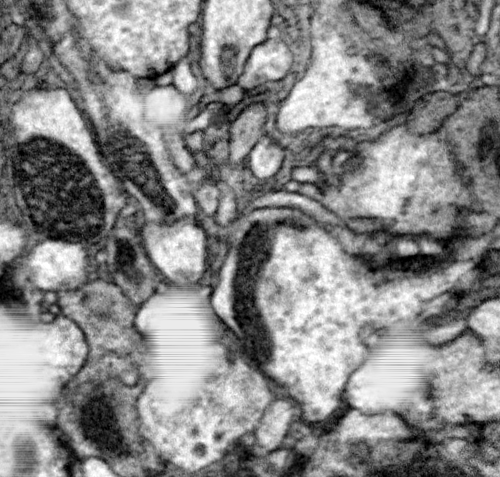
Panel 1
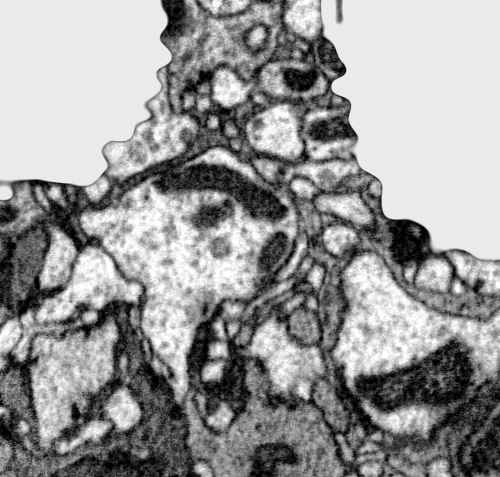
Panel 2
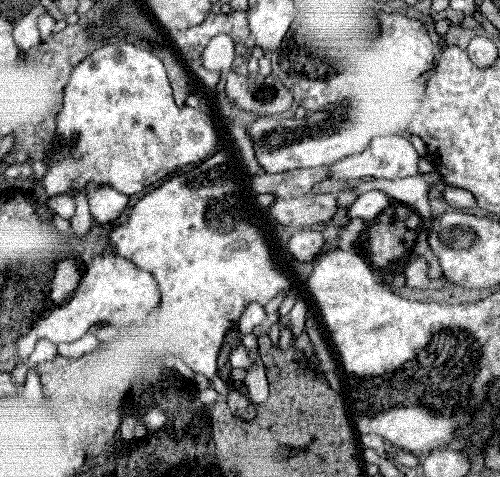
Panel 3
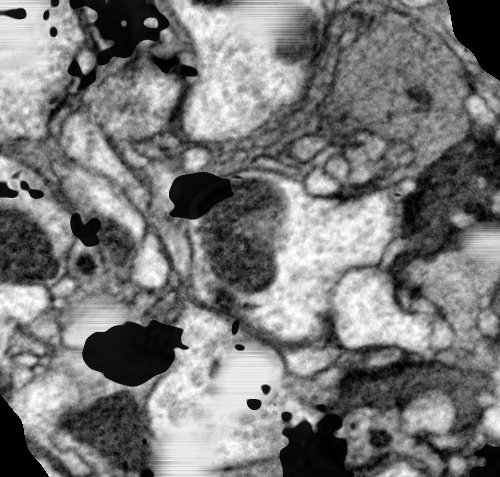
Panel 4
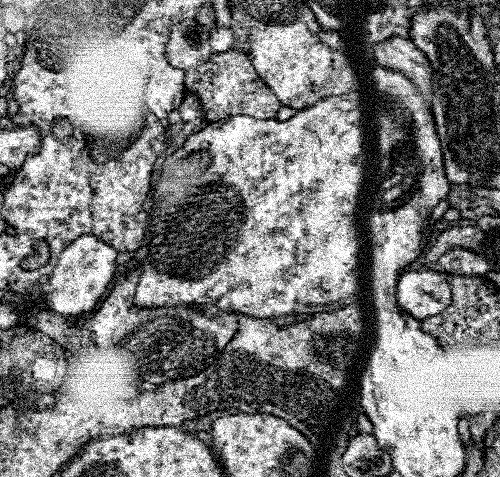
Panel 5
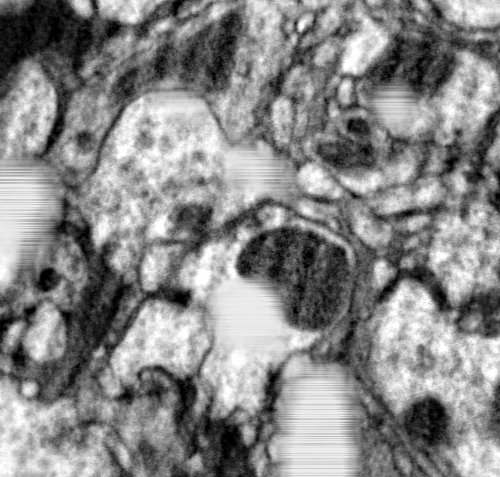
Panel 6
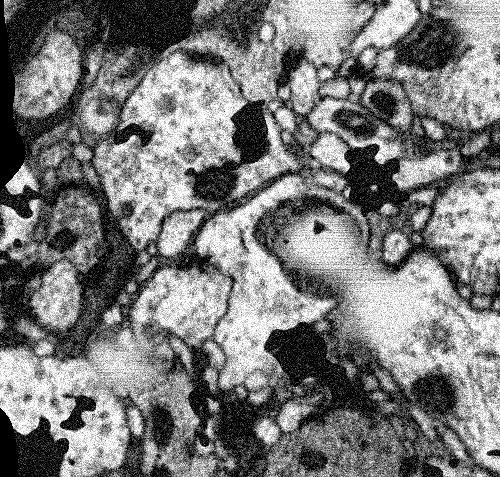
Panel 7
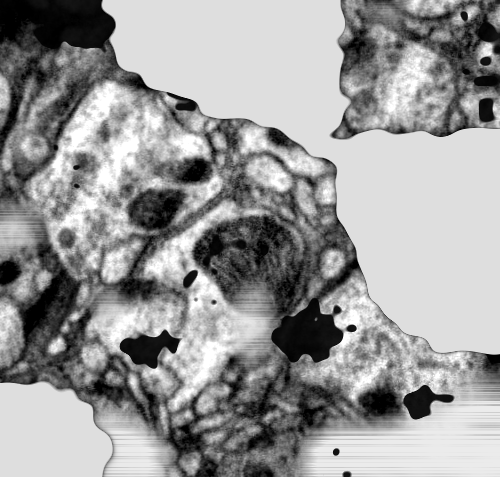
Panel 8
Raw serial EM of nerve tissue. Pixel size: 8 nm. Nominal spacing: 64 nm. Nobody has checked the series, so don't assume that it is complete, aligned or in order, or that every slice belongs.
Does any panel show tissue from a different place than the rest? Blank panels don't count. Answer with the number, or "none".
5

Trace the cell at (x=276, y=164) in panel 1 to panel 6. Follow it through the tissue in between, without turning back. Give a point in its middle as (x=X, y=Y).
(x=383, y=273)

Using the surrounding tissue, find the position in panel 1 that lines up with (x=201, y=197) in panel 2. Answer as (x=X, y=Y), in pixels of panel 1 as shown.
(x=266, y=307)

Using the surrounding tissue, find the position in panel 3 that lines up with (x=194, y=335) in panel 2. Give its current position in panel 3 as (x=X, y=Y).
(x=215, y=337)

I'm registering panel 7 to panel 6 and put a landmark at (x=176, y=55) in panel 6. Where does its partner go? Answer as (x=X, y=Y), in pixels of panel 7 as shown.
(x=200, y=20)

